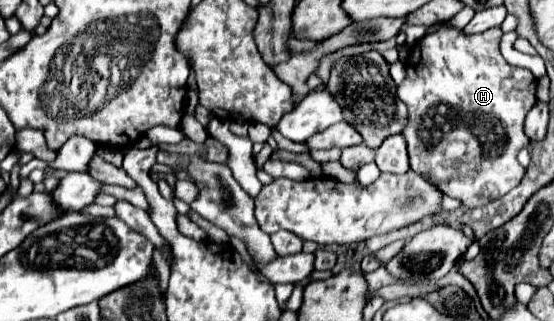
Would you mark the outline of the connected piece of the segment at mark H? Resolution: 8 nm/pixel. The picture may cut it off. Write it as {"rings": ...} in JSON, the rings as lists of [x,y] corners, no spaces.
{"rings":[[[435,24],[435,32],[427,34],[413,48],[409,48],[409,62],[405,62],[407,78],[397,88],[399,98],[409,110],[409,122],[403,136],[409,148],[411,168],[425,178],[431,178],[443,194],[457,198],[463,206],[471,208],[505,196],[525,174],[525,168],[517,162],[517,154],[529,146],[523,126],[527,112],[537,102],[537,78],[527,68],[507,64],[499,52],[501,34],[501,26],[489,28],[481,34],[465,34],[461,28]]]}

